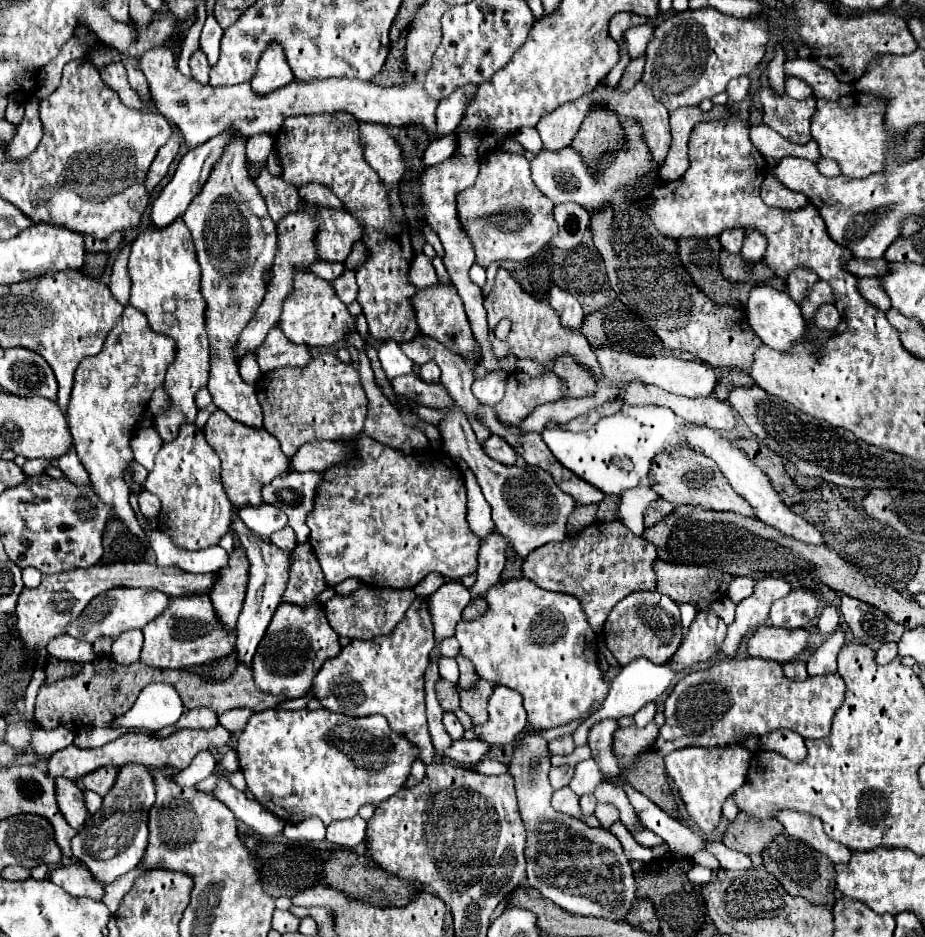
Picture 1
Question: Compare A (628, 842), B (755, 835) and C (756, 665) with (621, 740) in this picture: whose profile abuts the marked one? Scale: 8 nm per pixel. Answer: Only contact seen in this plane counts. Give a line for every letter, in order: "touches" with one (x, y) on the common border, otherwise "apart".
A: apart
B: apart
C: touches (655, 738)

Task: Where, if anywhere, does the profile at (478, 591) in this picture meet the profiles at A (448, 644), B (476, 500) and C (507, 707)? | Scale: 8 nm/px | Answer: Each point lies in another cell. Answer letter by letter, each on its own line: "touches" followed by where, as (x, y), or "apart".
A: apart
B: touches (488, 537)
C: apart

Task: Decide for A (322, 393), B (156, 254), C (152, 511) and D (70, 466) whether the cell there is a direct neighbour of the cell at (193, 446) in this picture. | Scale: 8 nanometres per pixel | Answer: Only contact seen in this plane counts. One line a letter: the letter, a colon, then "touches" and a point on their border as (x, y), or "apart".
A: apart
B: touches (178, 431)
C: touches (157, 497)
D: apart

